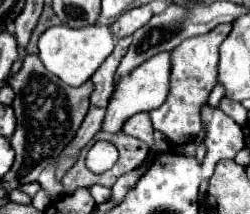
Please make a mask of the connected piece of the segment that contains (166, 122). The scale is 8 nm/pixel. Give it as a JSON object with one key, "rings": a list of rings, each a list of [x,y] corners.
{"rings":[[[225,23],[217,25],[217,29],[205,33],[205,37],[191,37],[177,45],[171,51],[171,89],[167,101],[151,111],[151,121],[157,131],[161,131],[169,141],[177,145],[185,145],[193,141],[201,131],[201,105],[207,103],[211,93],[211,71],[217,71],[219,65],[219,45],[231,33],[232,25]]]}

